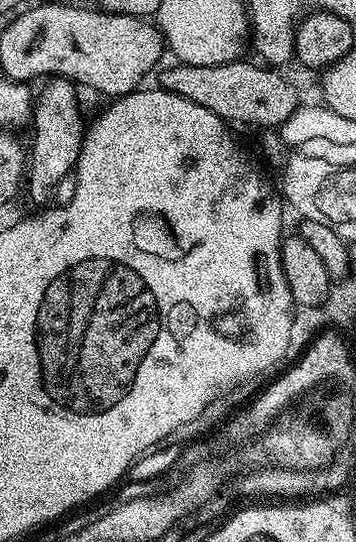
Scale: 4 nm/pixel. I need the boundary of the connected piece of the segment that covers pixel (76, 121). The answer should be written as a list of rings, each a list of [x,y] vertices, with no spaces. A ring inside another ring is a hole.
[[[50,76],[41,83],[42,91],[37,91],[36,97],[32,102],[32,123],[34,122],[34,143],[29,143],[28,146],[28,190],[30,186],[30,198],[34,202],[46,202],[54,194],[54,189],[65,180],[66,177],[71,177],[72,171],[77,167],[78,157],[82,151],[82,139],[84,137],[84,122],[82,126],[82,110],[78,107],[78,93],[80,93],[79,87],[75,83],[71,82],[68,78],[61,78],[59,76]]]

